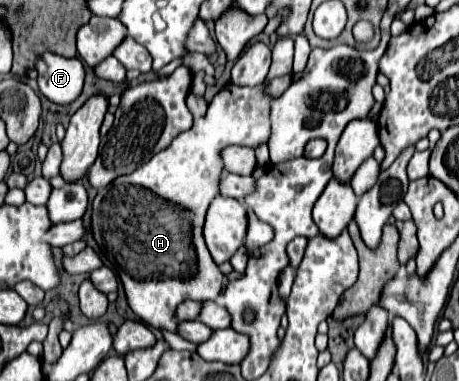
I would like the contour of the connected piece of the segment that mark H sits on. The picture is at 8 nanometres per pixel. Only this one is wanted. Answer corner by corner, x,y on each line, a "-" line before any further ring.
278,38
272,50
274,50
272,66
262,84
250,88
250,86
236,86
228,82
212,98
212,102
208,104
208,112
200,120
196,120
190,130
176,136
168,148
158,152
152,160
136,168
132,174
120,176
108,186
108,194
104,196
100,206
100,222
92,224
94,238
100,246
106,266
110,266
118,274
120,282
124,284
128,306
146,324
158,330
176,332
178,320
174,318
174,308
178,308
182,300
216,300
224,286
224,274
214,264
206,248
206,242
202,240
202,228
210,202
220,194
218,180
222,180
222,172
224,172
222,148
228,146
258,148
260,144
268,144
270,140
270,104
274,96
270,96
266,88
270,80
292,72
294,40

